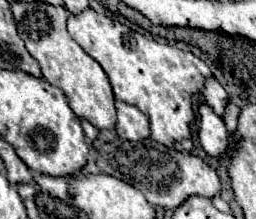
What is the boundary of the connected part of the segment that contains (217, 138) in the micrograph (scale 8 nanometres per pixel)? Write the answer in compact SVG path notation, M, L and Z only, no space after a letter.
M208 104L198 106L198 116L200 116L200 130L198 130L200 146L208 156L218 158L228 148L226 126L222 118L218 118Z

